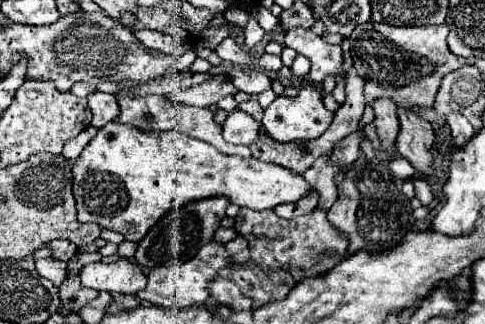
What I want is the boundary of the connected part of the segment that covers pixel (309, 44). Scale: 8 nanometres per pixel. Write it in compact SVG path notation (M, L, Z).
M291 29L289 33L285 33L285 47L295 49L311 61L311 69L307 73L309 81L323 81L343 63L341 47L325 43L309 29Z

